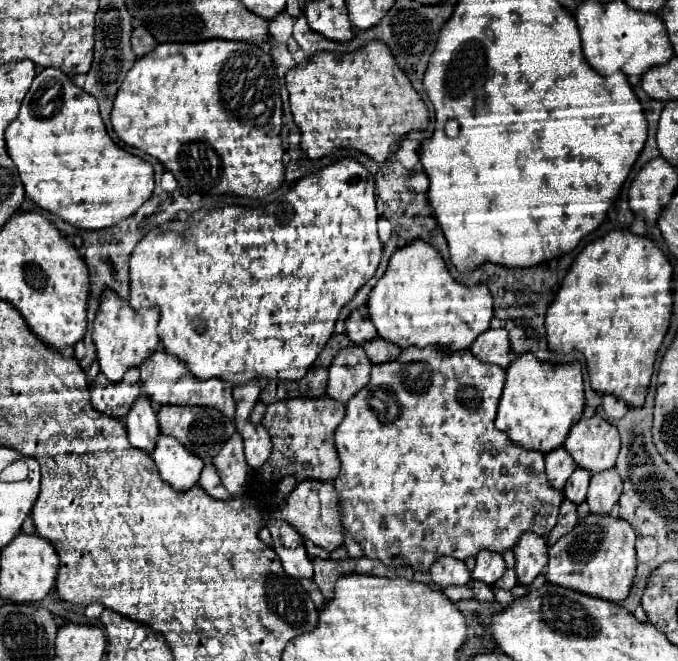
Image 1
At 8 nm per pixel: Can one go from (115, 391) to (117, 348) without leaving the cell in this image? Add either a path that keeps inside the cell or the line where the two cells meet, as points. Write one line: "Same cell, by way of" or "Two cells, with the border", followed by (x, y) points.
Two cells, with the border (110, 382), (121, 382), (123, 380), (123, 377), (125, 376), (125, 373), (129, 369), (132, 369), (133, 367), (139, 367)

